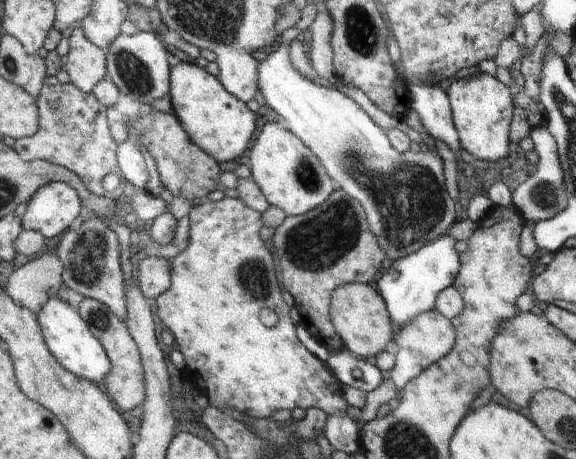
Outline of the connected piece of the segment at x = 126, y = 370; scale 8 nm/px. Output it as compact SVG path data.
M84 297L80 302L78 312L81 319L88 325L90 332L104 347L111 364L110 370L102 382L104 392L113 403L116 403L118 409L138 412L143 404L145 395L143 383L144 369L139 348L132 336L130 336L125 320L123 321L118 315L115 315L102 302L88 297Z

